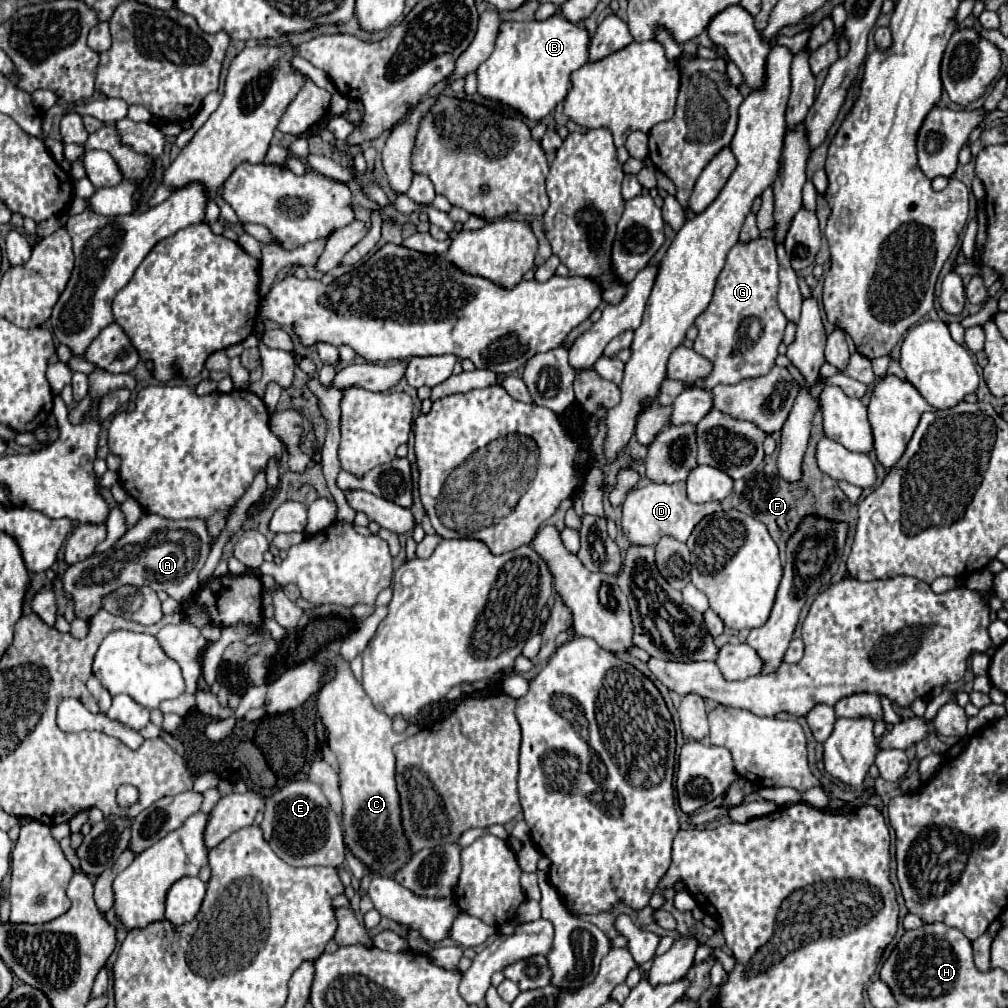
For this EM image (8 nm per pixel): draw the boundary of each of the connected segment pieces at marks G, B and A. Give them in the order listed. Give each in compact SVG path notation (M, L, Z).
M760 237L752 243L736 243L726 259L726 265L718 277L716 291L710 307L696 319L698 337L694 351L712 363L712 373L696 383L664 381L660 387L658 403L670 405L680 391L688 387L704 387L710 391L718 383L734 385L744 379L756 379L766 375L774 367L778 345L782 343L786 319L776 303L778 261L774 241Z
M552 15L546 21L504 21L500 27L500 35L496 39L494 53L478 67L478 93L486 99L508 105L518 111L522 117L530 121L542 121L568 93L570 89L570 73L582 67L588 61L588 31L580 25L566 21L562 15Z
M142 515L136 527L128 529L114 547L100 555L92 555L68 567L64 573L64 589L74 597L76 615L88 621L100 607L102 597L122 585L148 585L154 591L166 591L176 601L186 601L200 587L198 571L202 569L212 547L206 523L202 519L170 521L158 515Z

